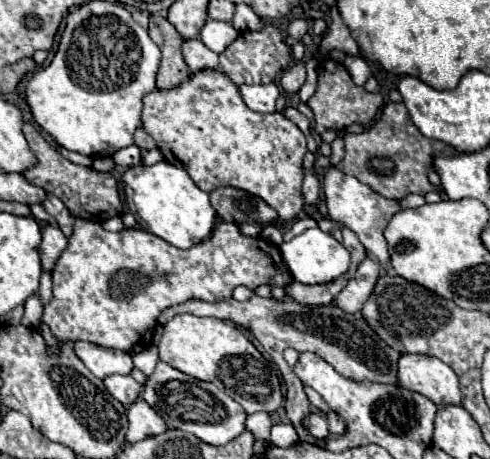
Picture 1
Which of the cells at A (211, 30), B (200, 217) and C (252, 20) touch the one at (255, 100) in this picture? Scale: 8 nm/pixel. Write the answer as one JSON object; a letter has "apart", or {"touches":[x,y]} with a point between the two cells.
{"A":"apart","B":"apart","C":"apart"}

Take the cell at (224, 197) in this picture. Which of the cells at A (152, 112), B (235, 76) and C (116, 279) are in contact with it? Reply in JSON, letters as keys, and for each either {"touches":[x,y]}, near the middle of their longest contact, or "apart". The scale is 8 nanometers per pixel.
{"A":{"touches":[250,193]},"B":"apart","C":{"touches":[228,221]}}

